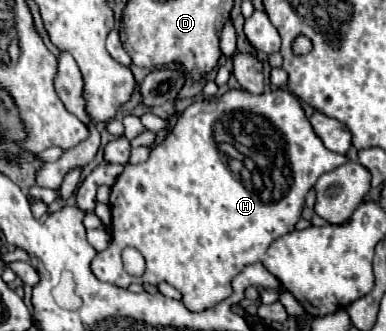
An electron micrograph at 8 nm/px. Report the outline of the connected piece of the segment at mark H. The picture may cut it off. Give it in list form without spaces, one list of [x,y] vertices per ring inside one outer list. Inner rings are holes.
[[[229,90],[221,96],[215,96],[215,98],[209,98],[209,100],[201,100],[201,102],[195,102],[191,104],[177,120],[175,128],[171,130],[171,134],[153,148],[151,156],[141,162],[141,164],[125,164],[123,172],[117,176],[115,184],[111,186],[111,198],[109,198],[109,208],[111,208],[111,244],[107,246],[107,250],[99,252],[93,262],[91,262],[91,272],[101,280],[101,282],[109,282],[109,284],[115,284],[115,286],[121,286],[121,288],[127,288],[131,282],[137,282],[137,284],[151,284],[151,286],[157,286],[159,282],[167,282],[171,284],[173,288],[177,288],[181,294],[183,294],[183,304],[187,306],[187,310],[191,312],[203,312],[207,308],[213,308],[215,304],[223,302],[225,298],[231,296],[231,280],[247,266],[247,264],[255,264],[255,262],[261,262],[267,248],[281,236],[289,234],[295,230],[295,224],[299,222],[301,218],[301,212],[303,212],[303,206],[305,206],[305,194],[309,192],[309,188],[315,186],[317,178],[325,172],[331,172],[335,170],[339,164],[345,164],[347,158],[343,154],[335,154],[331,150],[327,150],[323,146],[323,142],[319,140],[319,136],[313,132],[299,100],[287,92],[287,90],[275,90],[275,92],[265,92],[265,94],[249,94],[245,90]],[[127,246],[133,246],[137,248],[145,262],[147,262],[147,268],[145,268],[145,274],[141,278],[135,278],[135,276],[129,276],[123,268],[123,262],[121,262],[121,252],[123,248]]]

